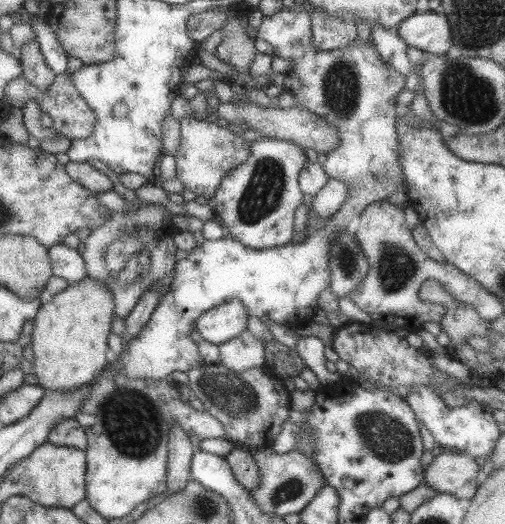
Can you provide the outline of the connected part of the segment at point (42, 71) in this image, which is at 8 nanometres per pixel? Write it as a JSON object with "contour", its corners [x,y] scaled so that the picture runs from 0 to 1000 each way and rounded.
{"contour":[[[69,74],[48,80],[48,86],[32,97],[32,107],[44,130],[44,147],[59,162],[77,174],[99,168],[111,149],[101,132],[89,124]]]}

